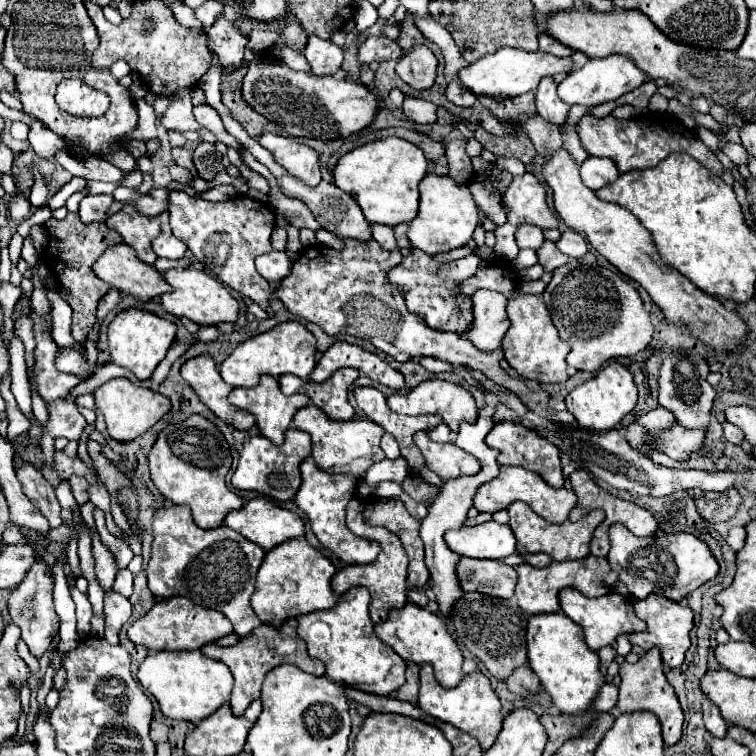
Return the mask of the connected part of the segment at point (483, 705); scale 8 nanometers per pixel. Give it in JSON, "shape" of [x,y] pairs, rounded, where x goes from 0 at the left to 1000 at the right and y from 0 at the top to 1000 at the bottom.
{"shape":[[[558,880],[556,885],[556,919],[553,919],[553,933],[558,940],[563,940],[566,946],[590,954],[595,959],[601,959],[603,964],[611,964],[614,970],[622,970],[624,975],[630,975],[638,985],[638,991],[648,991],[651,983],[656,980],[661,964],[664,964],[664,938],[661,938],[661,927],[646,901],[643,893],[638,893],[635,888],[614,893],[608,906],[598,909],[598,911],[587,911],[571,893],[571,882],[569,880]]]}

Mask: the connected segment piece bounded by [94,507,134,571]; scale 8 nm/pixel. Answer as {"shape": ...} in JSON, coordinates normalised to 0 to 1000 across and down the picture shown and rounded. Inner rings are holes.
{"shape":[[[124,673],[124,689],[127,689],[127,697],[130,697],[130,705],[132,705],[132,713],[138,716],[138,721],[143,721],[143,726],[151,731],[153,737],[153,755],[161,755],[169,750],[169,745],[175,742],[177,731],[172,729],[172,724],[153,713],[143,700],[140,700],[140,689],[138,689],[138,676],[135,673]]]}

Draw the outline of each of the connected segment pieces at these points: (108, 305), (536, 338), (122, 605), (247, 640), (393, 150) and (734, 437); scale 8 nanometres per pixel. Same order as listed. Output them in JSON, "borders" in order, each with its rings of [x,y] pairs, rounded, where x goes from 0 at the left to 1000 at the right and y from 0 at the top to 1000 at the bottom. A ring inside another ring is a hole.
{"borders":[[[[148,380],[148,382],[135,393],[135,398],[130,401],[130,425],[135,425],[135,422],[143,417],[143,411],[148,411],[148,409],[156,403],[159,396],[161,396],[161,388],[159,388],[153,380]]],[[[685,390],[672,398],[669,411],[675,422],[675,435],[664,448],[664,464],[675,485],[690,501],[706,501],[714,509],[746,507],[751,501],[749,470],[754,467],[754,456],[741,448],[738,435],[733,433],[720,398],[712,390]]],[[[146,782],[140,784],[138,790],[138,824],[140,824],[140,840],[138,845],[143,851],[151,851],[156,853],[156,837],[159,837],[159,829],[172,819],[172,811],[175,811],[175,800],[167,790]]],[[[378,819],[378,827],[373,829],[360,829],[354,824],[347,824],[344,829],[339,829],[339,835],[333,835],[331,840],[325,843],[317,843],[312,853],[307,856],[286,856],[286,853],[272,853],[267,856],[267,864],[280,869],[280,872],[288,872],[294,877],[299,877],[310,893],[310,911],[307,911],[307,922],[304,922],[304,935],[312,946],[323,943],[325,935],[331,933],[333,925],[341,925],[344,922],[344,909],[347,909],[347,901],[352,896],[352,890],[373,877],[386,877],[392,882],[397,882],[399,888],[405,890],[413,890],[418,896],[426,896],[429,893],[429,880],[421,874],[421,872],[413,872],[407,864],[405,864],[405,851],[394,843],[392,837],[392,829],[394,829],[394,821],[392,819]],[[357,851],[397,851],[397,866],[368,866],[362,858],[357,858]]],[[[511,181],[479,192],[450,208],[442,224],[442,245],[460,255],[479,276],[487,295],[542,295],[553,282],[553,242],[561,237],[566,213],[550,192],[526,181]]],[[[955,560],[955,567],[958,567],[958,581],[960,583],[966,583],[966,586],[971,586],[971,589],[979,589],[981,583],[984,583],[984,573],[979,570],[979,567],[974,567],[974,562],[968,562],[968,560]]]]}

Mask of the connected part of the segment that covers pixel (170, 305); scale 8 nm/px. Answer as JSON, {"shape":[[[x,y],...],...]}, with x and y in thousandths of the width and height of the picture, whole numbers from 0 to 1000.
{"shape":[[[225,356],[217,361],[217,369],[230,380],[228,388],[214,390],[214,406],[233,419],[249,419],[262,430],[286,430],[294,425],[310,427],[315,422],[315,398],[304,390],[304,382],[296,380],[283,366],[262,356]]]}

